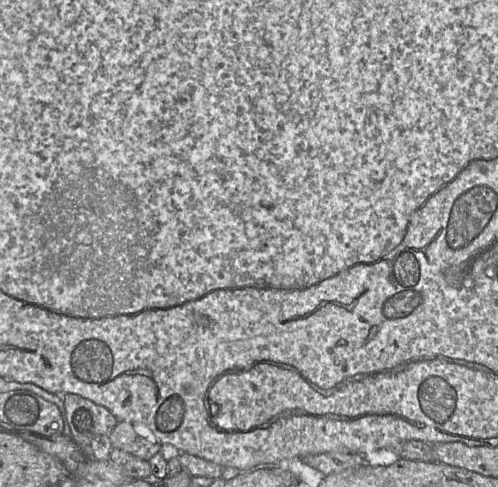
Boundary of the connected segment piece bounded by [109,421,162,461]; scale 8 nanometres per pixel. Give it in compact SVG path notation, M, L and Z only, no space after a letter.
M118 421L109 438L113 448L124 450L146 461L162 450L162 445L158 440L150 442L138 435L133 425L127 421Z

